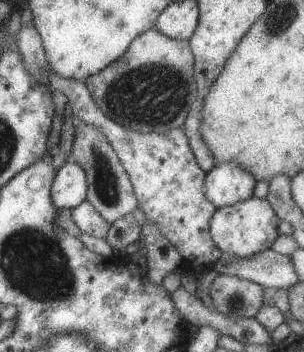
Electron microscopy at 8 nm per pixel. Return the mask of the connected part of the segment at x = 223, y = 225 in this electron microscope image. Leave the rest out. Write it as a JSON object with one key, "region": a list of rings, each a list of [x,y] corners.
{"region":[[[254,195],[233,206],[218,208],[210,222],[210,233],[216,247],[225,254],[248,257],[270,249],[279,238],[278,216],[266,199]]]}

